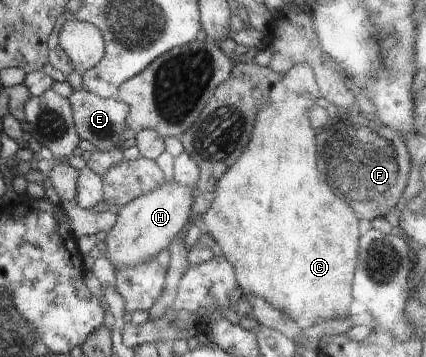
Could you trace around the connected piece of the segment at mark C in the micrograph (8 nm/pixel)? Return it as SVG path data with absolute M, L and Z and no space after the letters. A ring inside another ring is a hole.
M309 63L297 64L293 66L279 82L272 84L269 94L269 106L263 108L257 114L257 124L253 130L253 138L249 142L249 148L243 152L243 156L225 171L225 174L217 180L216 188L210 196L212 202L209 209L203 213L198 220L203 225L203 231L208 233L217 244L217 250L225 256L227 260L231 260L231 264L237 270L237 282L243 290L243 294L251 294L251 296L259 296L263 300L267 300L273 308L285 312L285 316L294 321L298 326L315 325L317 320L325 321L329 319L343 319L350 316L351 302L351 282L353 282L353 272L355 272L355 264L357 264L357 238L359 238L359 230L357 230L357 218L353 214L353 210L339 200L333 190L327 186L327 182L323 178L319 178L319 170L317 170L317 160L315 160L315 130L309 126L307 120L307 108L311 104L315 104L321 94L317 86L317 80L311 65Z

